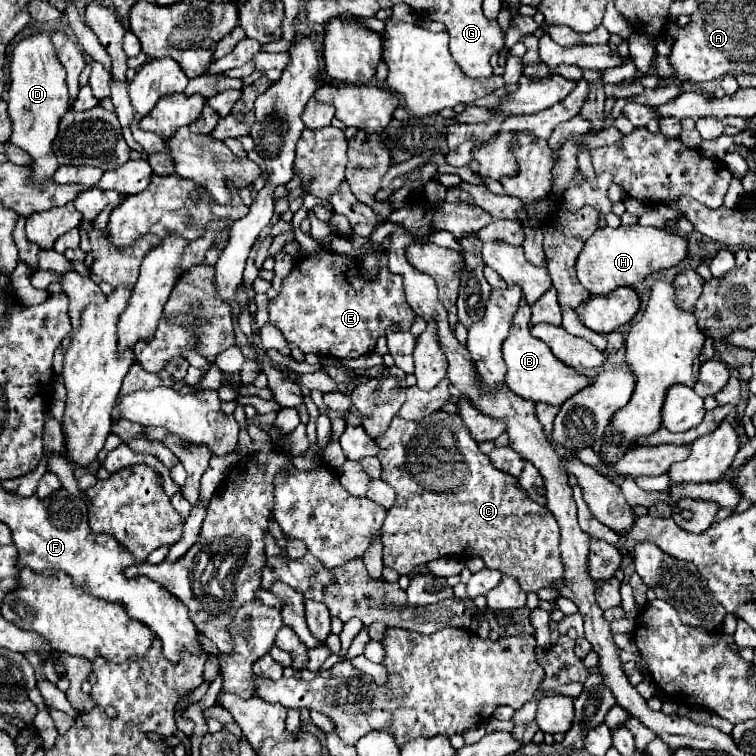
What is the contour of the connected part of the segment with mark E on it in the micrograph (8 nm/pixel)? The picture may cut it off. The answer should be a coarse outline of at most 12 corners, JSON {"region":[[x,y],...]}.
{"region":[[321,251],[269,301],[305,355],[355,359],[409,331],[403,277]]}

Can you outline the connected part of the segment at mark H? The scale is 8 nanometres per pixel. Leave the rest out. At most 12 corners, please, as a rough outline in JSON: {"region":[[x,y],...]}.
{"region":[[601,227],[577,257],[591,295],[637,285],[687,255],[657,227]]}

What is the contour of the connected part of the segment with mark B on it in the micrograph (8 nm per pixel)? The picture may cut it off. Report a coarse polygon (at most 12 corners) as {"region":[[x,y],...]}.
{"region":[[523,297],[503,343],[505,383],[535,403],[563,405],[591,379],[529,333]]}

